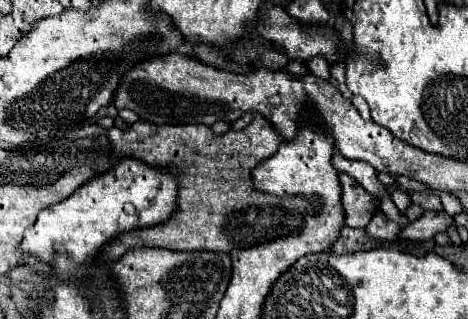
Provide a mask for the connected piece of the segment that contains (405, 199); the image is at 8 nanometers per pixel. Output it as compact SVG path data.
M394 190L391 194L392 201L396 207L402 212L405 213L407 208L411 205L411 199L406 192L399 190Z

